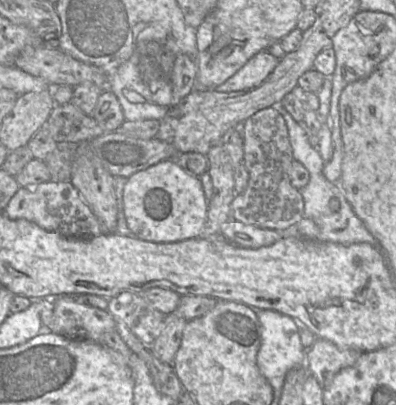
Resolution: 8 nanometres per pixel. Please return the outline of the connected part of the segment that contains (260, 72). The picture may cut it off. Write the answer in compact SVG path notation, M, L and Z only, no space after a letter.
M264 51L251 57L243 67L215 90L220 92L234 92L249 90L259 86L275 69L279 59Z

